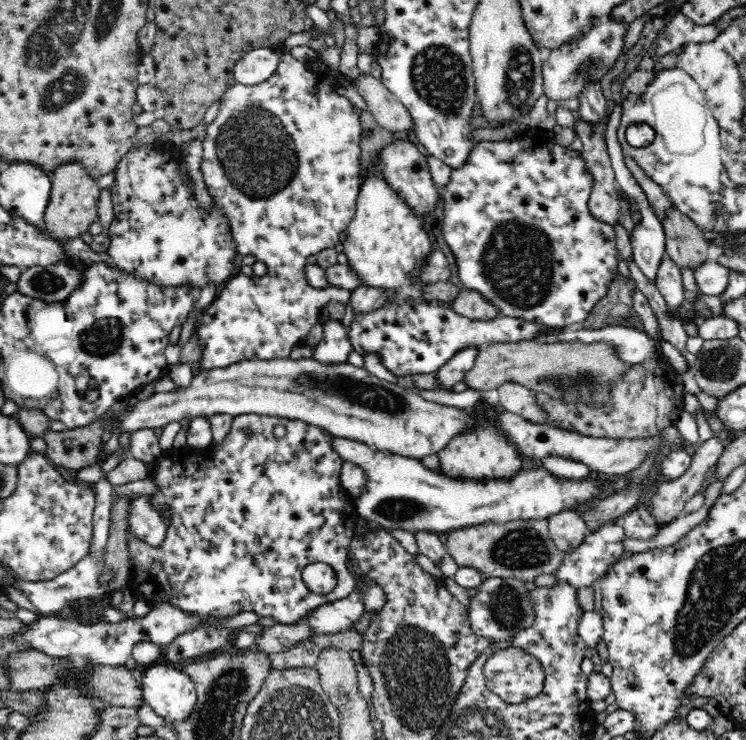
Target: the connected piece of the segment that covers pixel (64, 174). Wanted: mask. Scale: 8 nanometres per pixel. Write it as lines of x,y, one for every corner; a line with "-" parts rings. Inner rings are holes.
76,161
61,165
51,174
51,193
44,215
44,227
57,240
72,240
88,232
90,224
97,219
100,189
97,182

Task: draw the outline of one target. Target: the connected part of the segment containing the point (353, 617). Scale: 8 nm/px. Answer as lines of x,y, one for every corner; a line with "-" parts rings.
364,581
360,582
357,589
346,598
316,608
306,616
305,621
321,636
346,630
353,631
354,622
358,622
366,614
364,602
360,597
362,590

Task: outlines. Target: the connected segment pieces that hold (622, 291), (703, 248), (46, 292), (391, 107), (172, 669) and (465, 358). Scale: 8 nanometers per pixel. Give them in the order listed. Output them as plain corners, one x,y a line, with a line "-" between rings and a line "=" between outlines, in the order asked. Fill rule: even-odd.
618,272
618,278
608,286
608,292
606,292
607,296
602,298
596,307
592,308
592,312
588,314
581,324
584,325
586,329
601,329
604,326
614,326
616,325
616,321
624,319
624,321
628,323
628,326
636,328
638,331
644,331
642,321
632,308
632,298
636,289
634,280
625,279
620,276
=
674,205
662,220
666,235
665,252
676,266
696,270
708,259
708,241
706,233
697,224
682,214
=
60,263
52,266
32,266
22,269
16,280
16,291
43,302
61,302
68,299
82,284
82,280
82,265
=
361,73
357,79
350,82
364,97
368,112
382,128
393,133
414,128
408,107
402,104
398,96
389,92
381,81
370,74
=
152,664
142,668
143,690
146,704
166,722
186,720
198,699
198,687
175,664
=
462,348
458,354
454,354
437,372
437,386
439,390
450,390
460,384
464,378
464,372
468,372
474,366
475,358
481,348

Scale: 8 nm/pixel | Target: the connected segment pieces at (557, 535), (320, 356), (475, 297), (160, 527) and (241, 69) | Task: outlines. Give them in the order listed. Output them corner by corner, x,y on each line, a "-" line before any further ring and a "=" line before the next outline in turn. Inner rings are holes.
574,510
551,517
548,525
550,537
563,554
576,551
588,536
586,522
=
328,319
322,324
322,340
313,349
314,360
322,364
342,364
348,362
348,354
353,346
347,337
347,328
342,321
=
463,288
449,305
460,315
476,320
492,320
500,316
500,309
483,298
480,291
=
140,495
134,498
131,506
129,524
134,539
153,548
160,548
166,540
167,525
161,514
153,510
150,496
=
258,48
250,50
234,66
233,75
237,84
255,86
265,82
276,72
280,64
281,50

